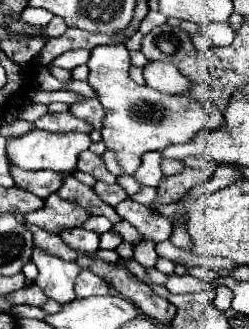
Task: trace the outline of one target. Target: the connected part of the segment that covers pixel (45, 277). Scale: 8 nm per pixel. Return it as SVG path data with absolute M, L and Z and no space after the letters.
M34 247L32 263L40 271L36 283L40 287L44 287L44 293L50 299L56 299L58 303L68 303L68 301L76 299L74 281L82 271L80 263L62 261L60 257L54 257L54 255L50 255L48 251L44 251L40 247Z

